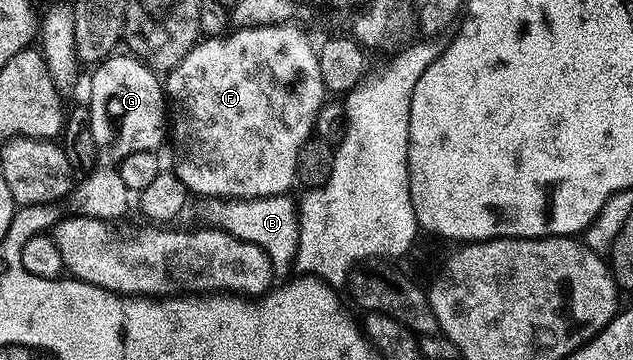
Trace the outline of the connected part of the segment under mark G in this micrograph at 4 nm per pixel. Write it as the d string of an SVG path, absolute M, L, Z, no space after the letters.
M113 54L93 68L88 106L90 108L92 137L96 146L96 161L93 169L75 184L74 190L68 197L71 214L109 223L125 213L131 199L126 186L122 183L120 166L123 160L132 153L159 150L158 147L168 135L168 105L161 78L143 61L131 54L125 54Z

